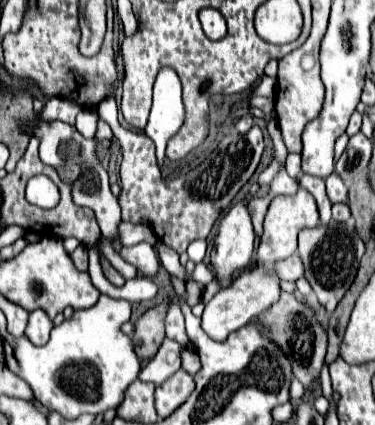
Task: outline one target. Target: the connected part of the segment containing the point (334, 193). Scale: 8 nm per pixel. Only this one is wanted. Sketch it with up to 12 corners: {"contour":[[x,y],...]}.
{"contour":[[336,173],[328,175],[332,203],[348,201],[348,187]]}

